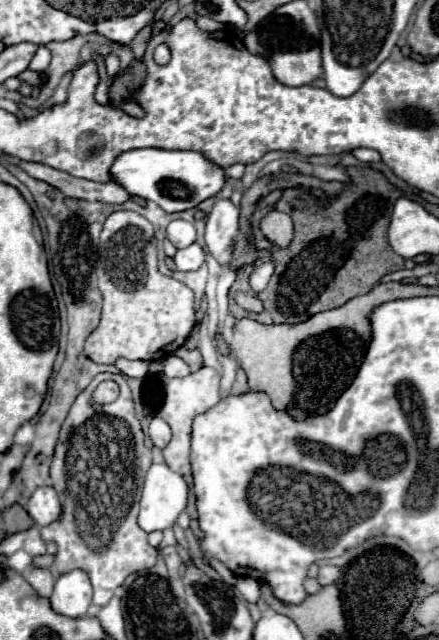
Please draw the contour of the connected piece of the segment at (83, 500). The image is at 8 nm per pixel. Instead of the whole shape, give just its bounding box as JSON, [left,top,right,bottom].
[42,373,158,607]

